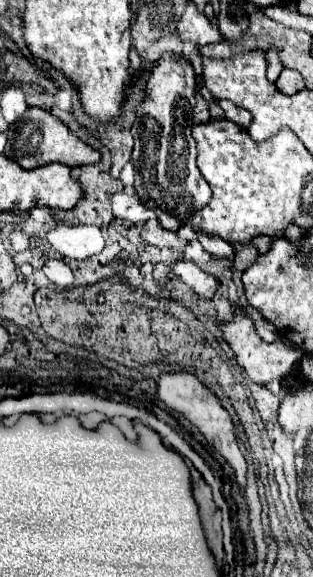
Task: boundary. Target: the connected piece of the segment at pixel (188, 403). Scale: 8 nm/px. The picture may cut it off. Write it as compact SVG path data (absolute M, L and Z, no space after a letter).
M162 372L160 378L158 378L158 398L170 406L172 410L184 414L194 426L198 426L198 430L206 436L206 440L210 444L214 444L214 450L218 450L226 460L228 464L234 468L236 472L236 480L238 480L238 486L240 490L246 488L246 460L238 448L238 442L236 442L236 434L234 434L234 424L232 424L232 418L230 414L226 412L226 408L222 406L220 398L210 392L198 378L196 374L192 372Z

